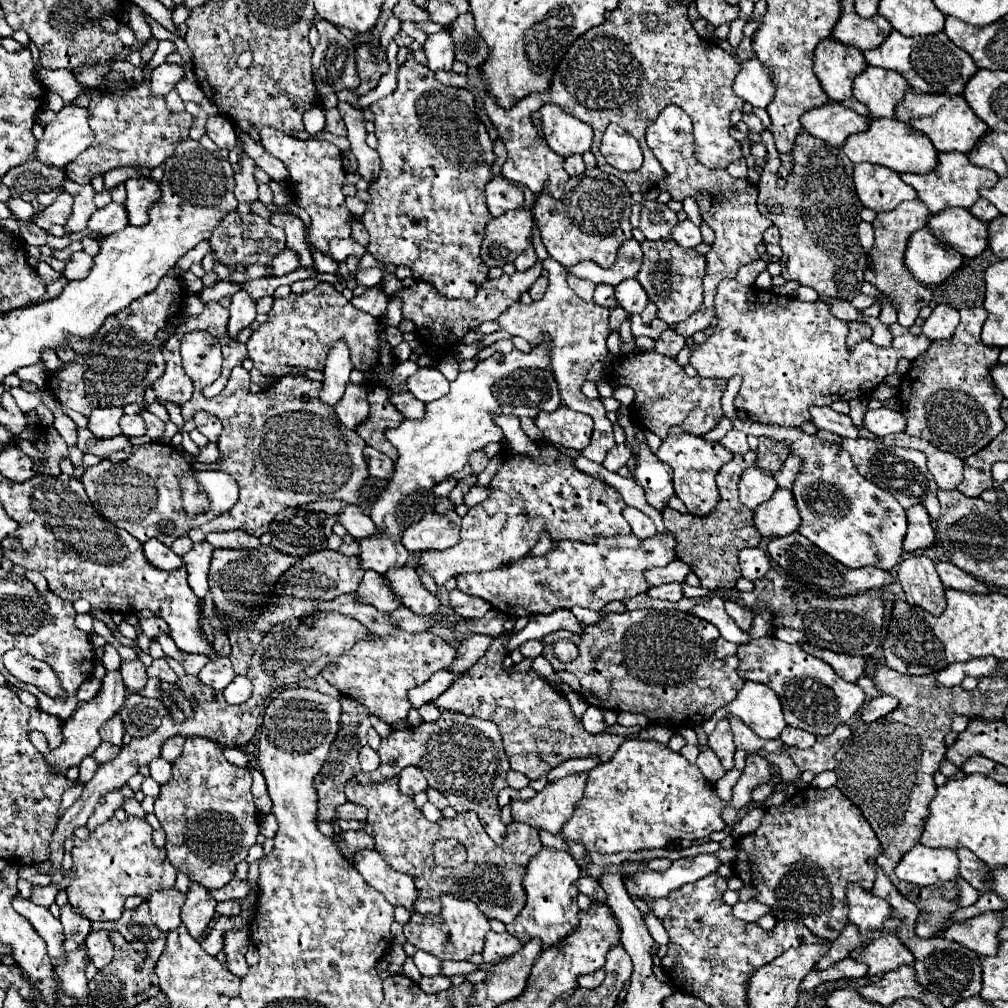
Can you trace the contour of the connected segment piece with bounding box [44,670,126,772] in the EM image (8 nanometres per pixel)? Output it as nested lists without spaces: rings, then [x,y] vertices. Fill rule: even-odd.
[[[118,670],[114,672],[106,672],[106,676],[102,678],[102,686],[100,692],[78,706],[78,710],[64,722],[64,742],[58,750],[54,752],[44,752],[44,758],[48,758],[48,764],[52,764],[54,770],[62,770],[66,772],[70,766],[78,766],[86,756],[90,756],[98,746],[100,746],[100,728],[114,716],[120,712],[122,704],[126,700],[126,686],[122,682],[122,676]]]

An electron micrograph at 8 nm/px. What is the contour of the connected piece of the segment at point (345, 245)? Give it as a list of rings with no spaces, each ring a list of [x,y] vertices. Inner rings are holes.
[[[346,238],[346,240],[332,240],[330,242],[330,256],[336,262],[344,262],[348,256],[362,256],[366,250],[354,240],[354,238]]]

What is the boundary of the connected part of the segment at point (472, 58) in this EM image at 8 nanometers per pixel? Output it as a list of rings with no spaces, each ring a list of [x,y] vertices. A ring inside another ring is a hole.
[[[466,12],[466,14],[458,16],[450,24],[448,30],[450,30],[452,42],[454,42],[456,60],[462,60],[472,68],[480,68],[484,58],[488,58],[488,46],[484,44],[482,36],[476,32],[472,14]]]

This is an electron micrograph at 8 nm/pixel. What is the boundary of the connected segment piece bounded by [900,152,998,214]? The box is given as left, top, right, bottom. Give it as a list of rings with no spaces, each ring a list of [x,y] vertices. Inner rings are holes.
[[[960,152],[938,154],[938,168],[934,172],[928,172],[928,174],[906,172],[906,174],[900,174],[900,178],[918,192],[918,198],[924,200],[926,208],[932,214],[940,214],[942,210],[954,208],[954,206],[970,208],[980,198],[980,194],[978,194],[980,188],[994,188],[998,182],[996,172],[992,172],[988,168],[976,168],[974,164],[970,164],[966,154],[960,154]]]

